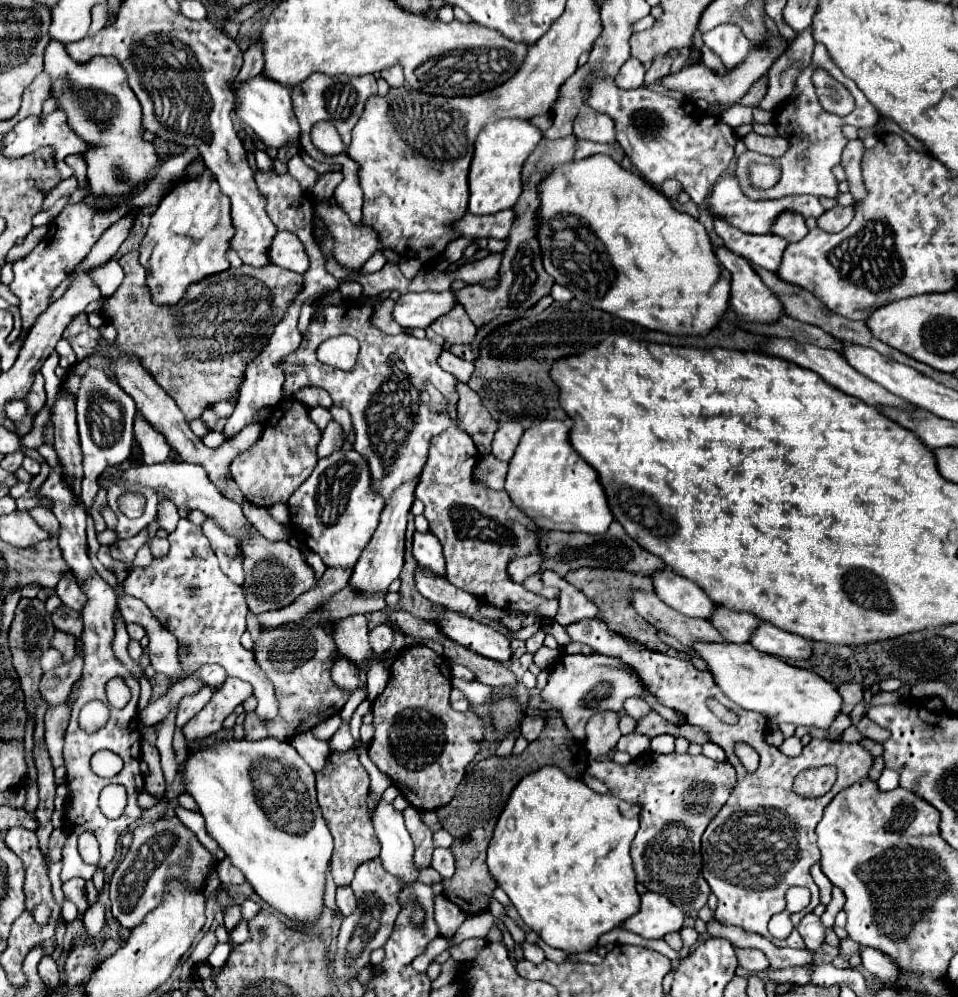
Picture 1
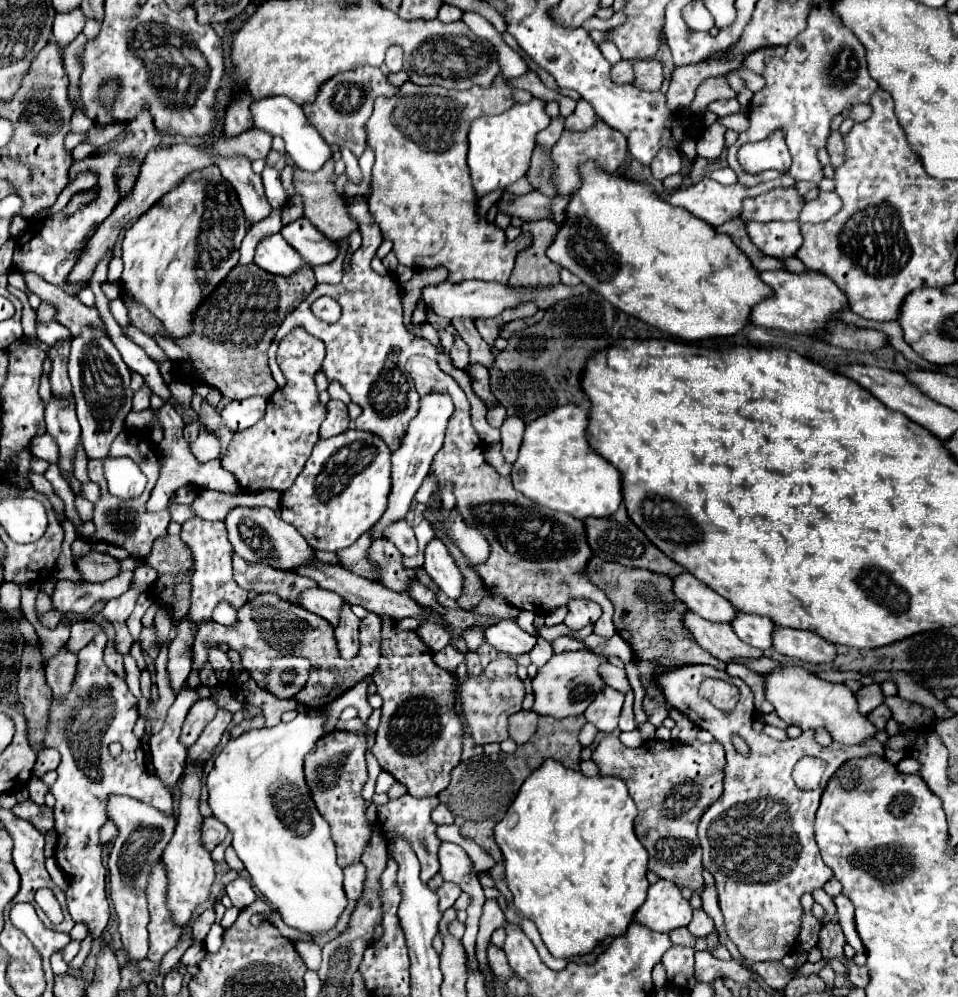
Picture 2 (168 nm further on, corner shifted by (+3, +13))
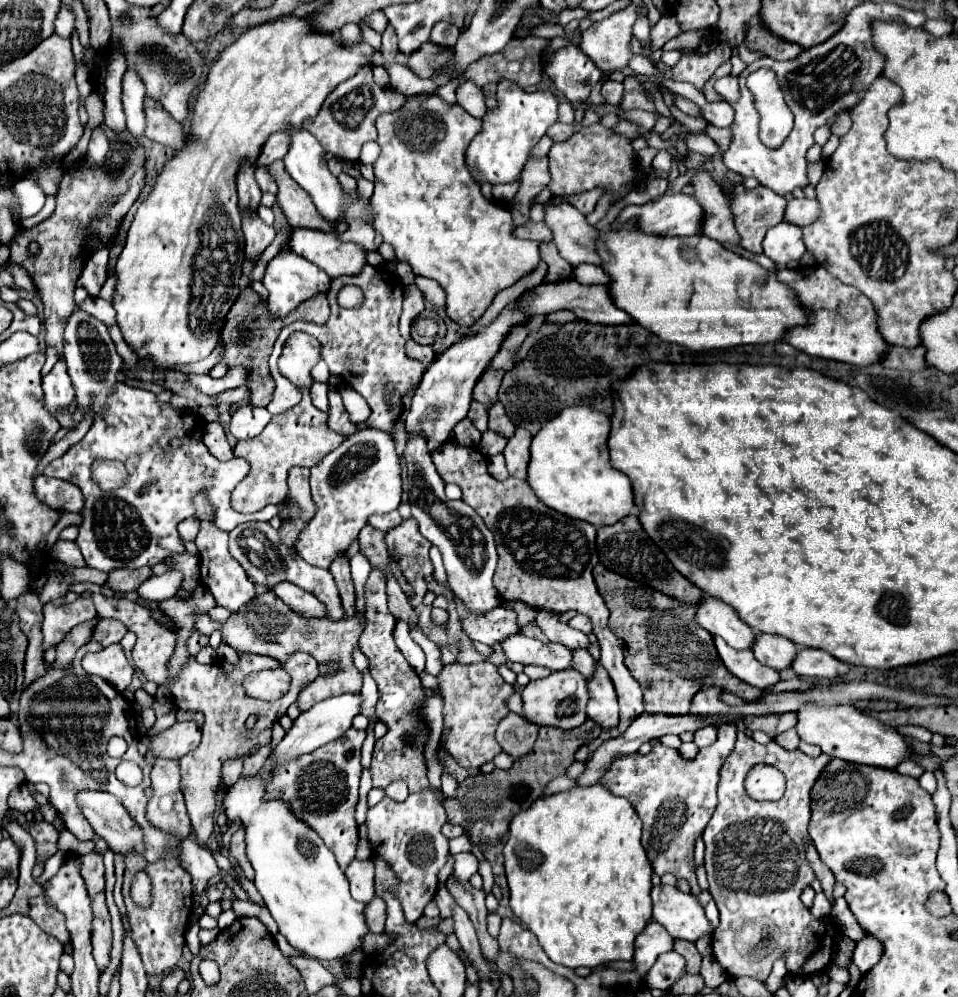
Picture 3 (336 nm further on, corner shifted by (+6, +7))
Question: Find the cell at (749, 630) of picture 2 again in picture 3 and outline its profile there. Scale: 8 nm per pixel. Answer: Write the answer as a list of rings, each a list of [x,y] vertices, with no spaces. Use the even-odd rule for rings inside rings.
[[[759,632],[755,636],[751,650],[761,664],[771,666],[775,670],[781,670],[781,668],[787,668],[791,664],[793,656],[797,652],[797,646],[779,634]]]

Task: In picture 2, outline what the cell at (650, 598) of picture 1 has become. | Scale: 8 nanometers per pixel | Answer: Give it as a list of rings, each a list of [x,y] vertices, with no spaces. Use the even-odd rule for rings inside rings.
[[[690,610],[684,614],[684,622],[686,622],[686,628],[692,630],[692,636],[696,638],[696,642],[704,650],[708,650],[714,658],[726,664],[736,662],[736,658],[760,658],[762,656],[762,650],[744,644],[736,636],[730,624],[716,624],[704,618],[696,618],[696,614]]]

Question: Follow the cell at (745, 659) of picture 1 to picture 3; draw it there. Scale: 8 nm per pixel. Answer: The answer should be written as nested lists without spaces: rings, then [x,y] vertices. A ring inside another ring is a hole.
[[[807,702],[797,710],[795,730],[803,742],[817,744],[825,754],[833,758],[841,758],[857,764],[895,768],[901,760],[907,758],[907,752],[909,752],[901,734],[897,734],[891,726],[881,724],[873,716],[861,712],[853,704],[819,706],[815,702]]]

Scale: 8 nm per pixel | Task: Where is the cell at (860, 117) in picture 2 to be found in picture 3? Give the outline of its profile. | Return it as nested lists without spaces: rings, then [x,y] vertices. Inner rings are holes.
[[[845,110],[845,112],[841,112],[841,114],[833,120],[833,124],[831,124],[831,132],[837,134],[837,136],[843,136],[845,132],[849,132],[851,124],[853,124],[853,120],[851,120],[851,112]]]

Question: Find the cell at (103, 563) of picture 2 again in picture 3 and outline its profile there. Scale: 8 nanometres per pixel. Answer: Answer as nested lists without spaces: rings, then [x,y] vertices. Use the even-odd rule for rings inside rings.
[[[117,568],[109,572],[109,578],[105,586],[109,586],[115,592],[131,592],[135,590],[143,580],[151,576],[149,568],[139,568],[139,570],[127,570],[127,568]]]

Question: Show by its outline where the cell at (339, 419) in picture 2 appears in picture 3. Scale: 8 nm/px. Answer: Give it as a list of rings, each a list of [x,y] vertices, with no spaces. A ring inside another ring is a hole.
[[[329,392],[329,428],[337,434],[343,434],[343,436],[349,436],[357,430],[355,424],[351,424],[349,416],[347,416],[347,410],[341,402],[341,396],[339,392]]]

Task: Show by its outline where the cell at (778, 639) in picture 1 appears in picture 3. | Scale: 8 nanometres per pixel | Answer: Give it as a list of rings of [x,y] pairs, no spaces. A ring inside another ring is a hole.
[[[805,646],[805,648],[797,650],[797,654],[791,662],[791,670],[799,676],[831,680],[831,678],[837,678],[839,674],[845,674],[849,670],[849,664],[829,656],[825,650]]]

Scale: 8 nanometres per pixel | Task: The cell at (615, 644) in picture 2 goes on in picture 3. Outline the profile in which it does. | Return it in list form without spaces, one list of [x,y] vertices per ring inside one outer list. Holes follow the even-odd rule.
[[[523,634],[507,636],[501,642],[501,650],[511,662],[537,664],[537,666],[547,666],[551,670],[565,670],[571,666],[573,660],[573,650],[561,644],[543,644]]]

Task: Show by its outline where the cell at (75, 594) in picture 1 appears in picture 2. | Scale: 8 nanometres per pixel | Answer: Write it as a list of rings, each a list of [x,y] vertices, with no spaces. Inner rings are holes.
[[[122,572],[116,578],[104,582],[104,584],[88,584],[88,582],[58,582],[54,594],[52,594],[52,608],[62,614],[84,614],[88,608],[92,608],[98,600],[110,600],[116,598],[132,588],[132,572]]]

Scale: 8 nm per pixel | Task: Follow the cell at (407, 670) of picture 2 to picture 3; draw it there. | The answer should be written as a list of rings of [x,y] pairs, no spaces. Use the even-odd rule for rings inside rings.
[[[371,572],[365,584],[365,632],[361,634],[359,648],[369,658],[371,676],[379,686],[379,702],[377,702],[377,716],[387,726],[387,734],[375,742],[373,758],[371,758],[371,776],[373,786],[387,788],[395,780],[403,780],[409,784],[409,792],[423,792],[429,790],[437,794],[439,800],[443,800],[443,792],[435,790],[427,780],[427,768],[423,750],[429,740],[429,726],[425,718],[421,716],[421,702],[427,698],[425,688],[417,676],[417,672],[409,666],[409,662],[403,658],[401,650],[395,644],[393,628],[395,618],[387,608],[387,596],[385,596],[385,576],[381,572]]]

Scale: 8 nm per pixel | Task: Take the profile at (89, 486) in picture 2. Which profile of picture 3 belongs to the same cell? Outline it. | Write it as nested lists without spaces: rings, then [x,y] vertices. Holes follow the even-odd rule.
[[[37,476],[35,478],[35,494],[39,500],[43,500],[53,510],[65,510],[65,512],[81,512],[85,500],[81,488],[75,484],[69,484],[65,480],[49,478],[49,476]]]

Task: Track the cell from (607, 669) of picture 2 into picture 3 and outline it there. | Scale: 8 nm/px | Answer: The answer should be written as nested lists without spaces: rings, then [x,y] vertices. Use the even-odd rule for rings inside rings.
[[[575,650],[575,658],[571,664],[575,670],[581,670],[585,678],[593,678],[597,672],[597,662],[591,658],[587,650]]]

